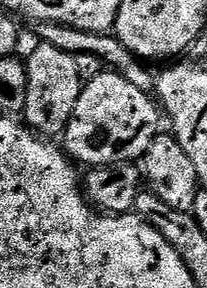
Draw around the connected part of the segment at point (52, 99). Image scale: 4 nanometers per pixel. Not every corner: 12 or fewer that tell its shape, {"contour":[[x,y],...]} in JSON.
{"contour":[[39,43],[25,61],[24,120],[63,135],[84,83],[75,53]]}

